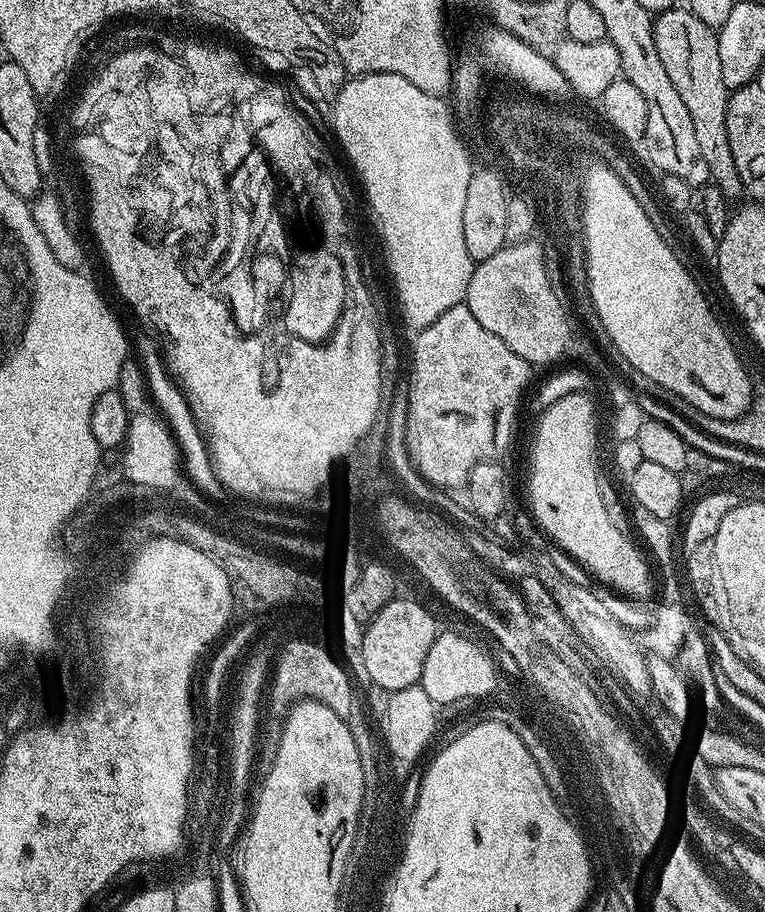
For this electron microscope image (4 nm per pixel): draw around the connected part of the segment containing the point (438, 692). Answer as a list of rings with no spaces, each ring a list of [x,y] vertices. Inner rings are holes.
[[[441,631],[430,646],[424,663],[424,672],[420,676],[420,687],[434,698],[438,706],[456,704],[459,700],[476,700],[479,696],[488,696],[498,688],[498,664],[491,660],[475,639]]]

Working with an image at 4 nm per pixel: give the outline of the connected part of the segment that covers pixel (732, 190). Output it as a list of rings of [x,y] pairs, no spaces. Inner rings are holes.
[[[687,7],[668,8],[655,17],[652,33],[658,58],[674,90],[678,90],[690,119],[694,121],[694,135],[698,138],[698,150],[708,163],[711,183],[722,190],[725,200],[735,202],[745,195],[744,183],[734,166],[734,153],[730,150],[730,138],[726,138],[726,106],[730,89],[722,82],[722,65],[718,62],[717,29],[706,26]]]

